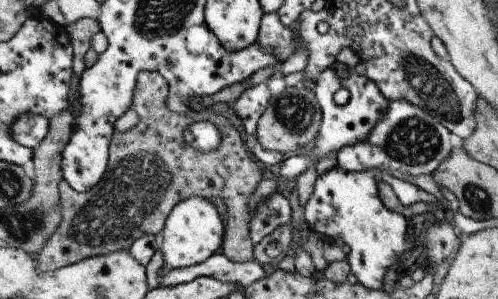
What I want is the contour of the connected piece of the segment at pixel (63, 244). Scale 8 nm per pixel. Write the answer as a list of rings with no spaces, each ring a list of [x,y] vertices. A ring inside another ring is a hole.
[[[157,71],[140,72],[135,85],[131,109],[135,109],[140,117],[136,126],[125,133],[116,131],[109,145],[109,162],[107,172],[94,188],[85,192],[77,192],[72,186],[62,180],[59,183],[59,206],[62,219],[56,231],[46,240],[42,249],[36,253],[35,264],[40,272],[50,272],[76,263],[90,256],[103,256],[109,252],[128,250],[138,238],[146,235],[159,237],[168,214],[182,200],[192,196],[210,199],[221,197],[226,203],[226,225],[223,244],[220,252],[228,256],[234,263],[253,262],[253,239],[249,232],[249,203],[251,195],[261,182],[262,173],[256,165],[256,160],[250,157],[250,151],[244,147],[244,135],[230,124],[230,121],[220,114],[210,111],[195,112],[184,116],[178,111],[168,109],[165,101],[169,95],[167,81]],[[194,122],[212,122],[221,135],[220,146],[210,152],[197,151],[188,147],[182,139],[182,131]],[[218,165],[228,169],[228,177],[222,177],[216,170]]]

